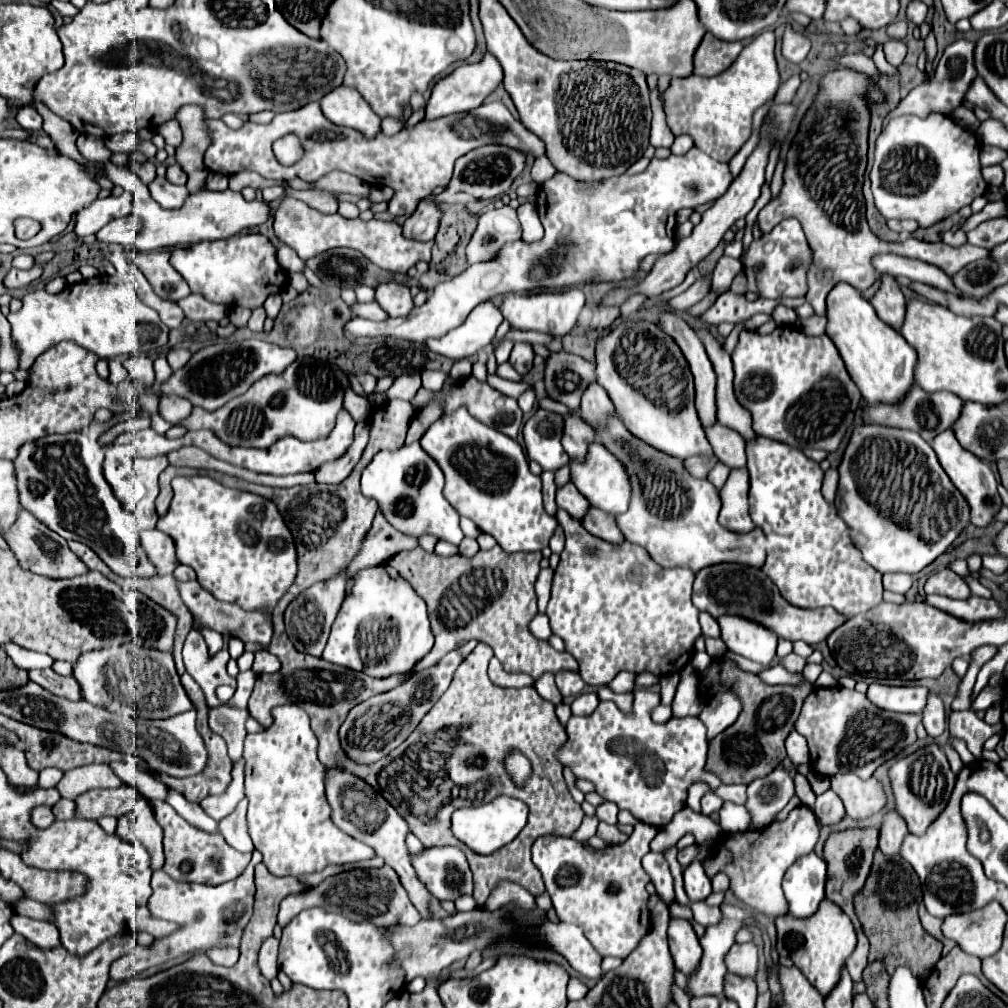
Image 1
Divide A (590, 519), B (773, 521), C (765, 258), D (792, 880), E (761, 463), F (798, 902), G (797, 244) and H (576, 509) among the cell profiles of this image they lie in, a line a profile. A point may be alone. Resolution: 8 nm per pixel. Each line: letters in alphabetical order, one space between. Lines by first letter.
A
B E
C G
D F
H

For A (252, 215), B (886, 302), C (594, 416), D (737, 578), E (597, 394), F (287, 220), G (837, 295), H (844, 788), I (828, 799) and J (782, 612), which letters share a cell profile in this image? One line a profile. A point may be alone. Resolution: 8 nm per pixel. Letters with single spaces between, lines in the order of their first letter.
A
B
C E
D J
F
G
H
I

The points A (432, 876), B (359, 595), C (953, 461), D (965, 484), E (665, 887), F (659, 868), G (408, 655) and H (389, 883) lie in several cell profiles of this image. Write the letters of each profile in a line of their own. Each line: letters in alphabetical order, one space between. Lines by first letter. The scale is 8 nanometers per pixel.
A
B G
C D
E F
H

